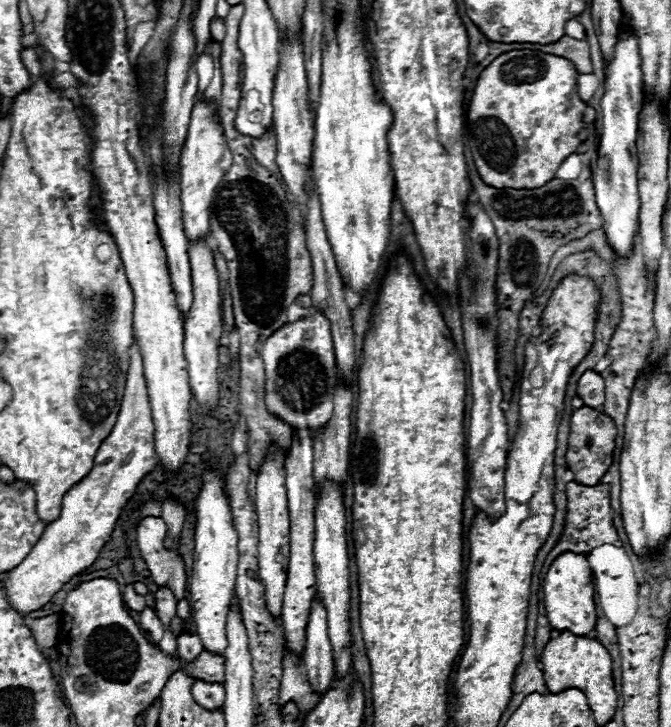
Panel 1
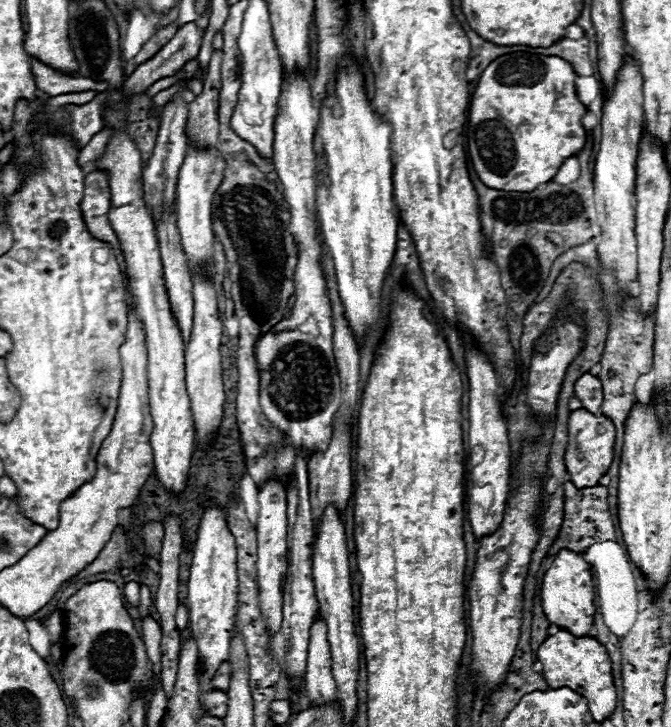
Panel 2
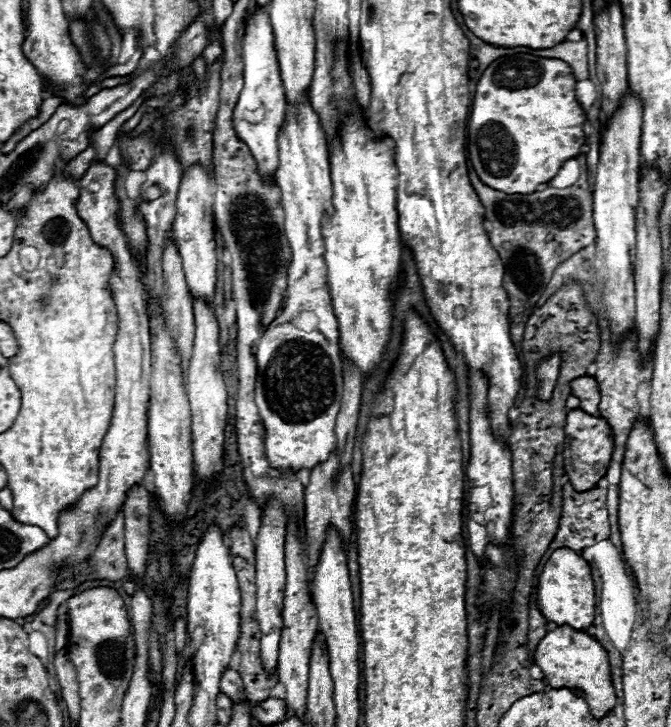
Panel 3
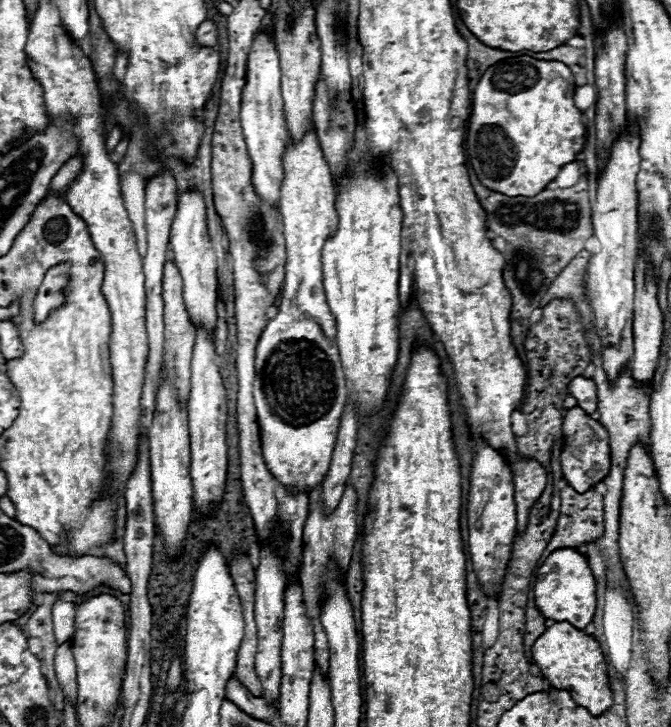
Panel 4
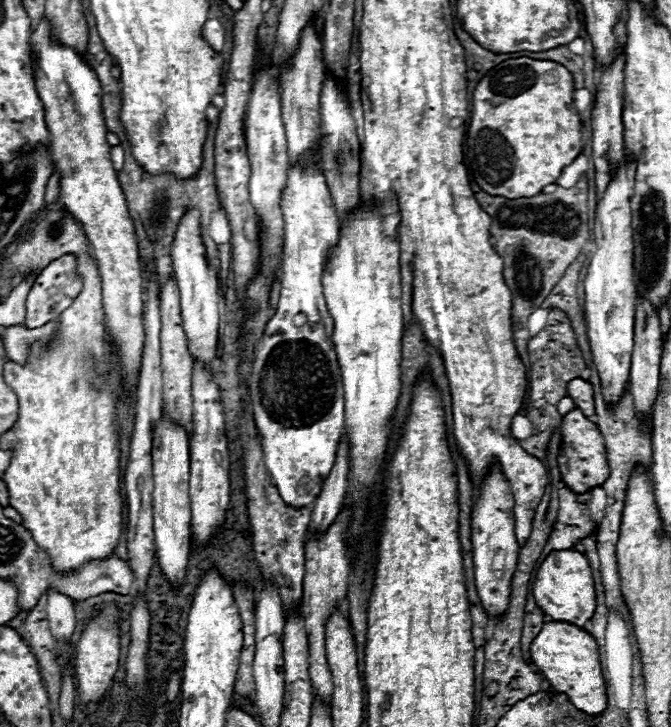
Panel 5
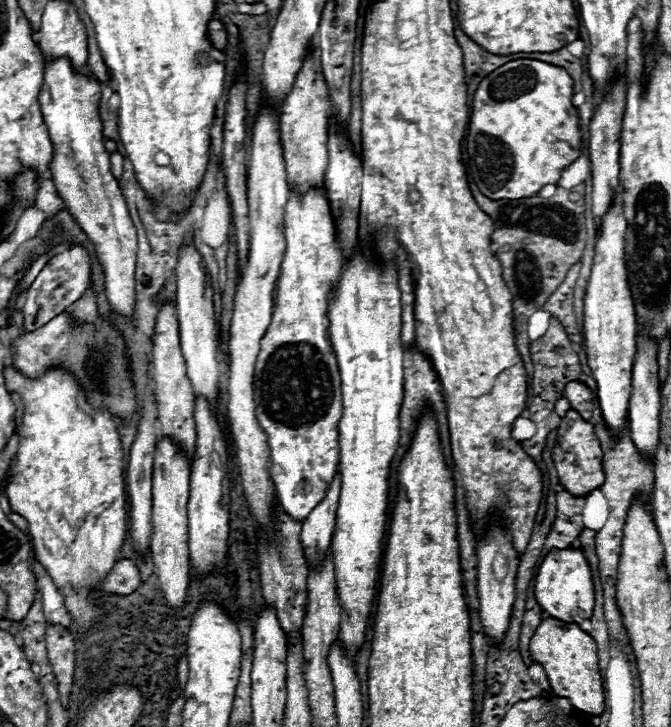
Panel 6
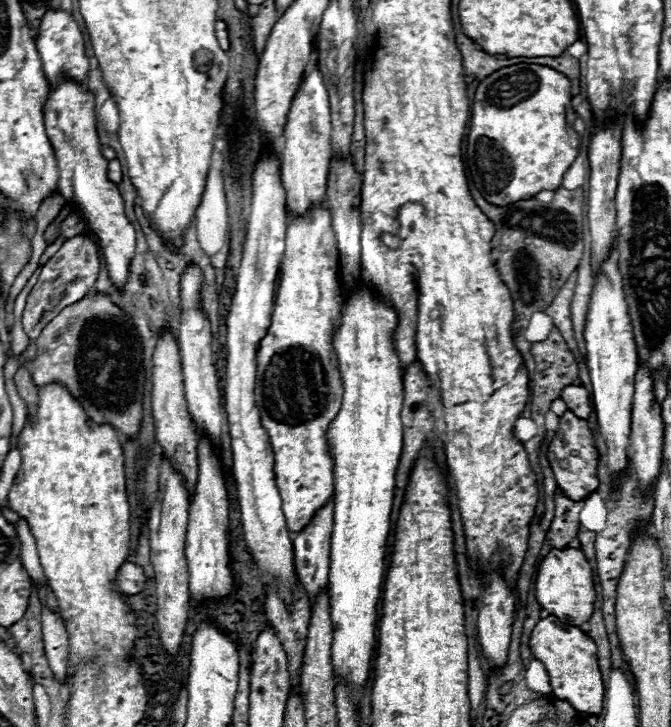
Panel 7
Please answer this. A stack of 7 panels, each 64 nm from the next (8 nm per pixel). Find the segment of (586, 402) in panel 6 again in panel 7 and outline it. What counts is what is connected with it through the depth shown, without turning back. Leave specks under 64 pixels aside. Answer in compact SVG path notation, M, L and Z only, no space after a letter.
M574 384L566 386L566 390L562 390L562 400L566 402L568 410L582 420L586 420L592 412L592 400L584 386L574 386Z

